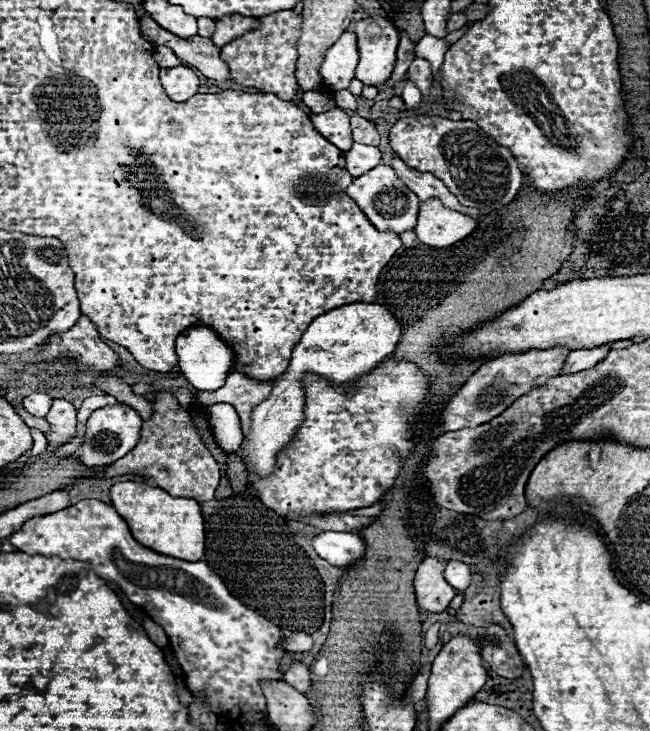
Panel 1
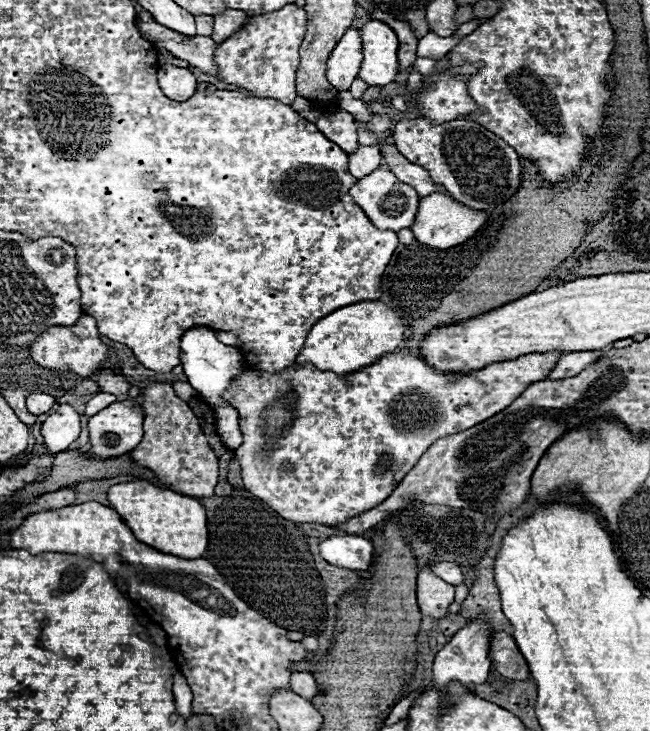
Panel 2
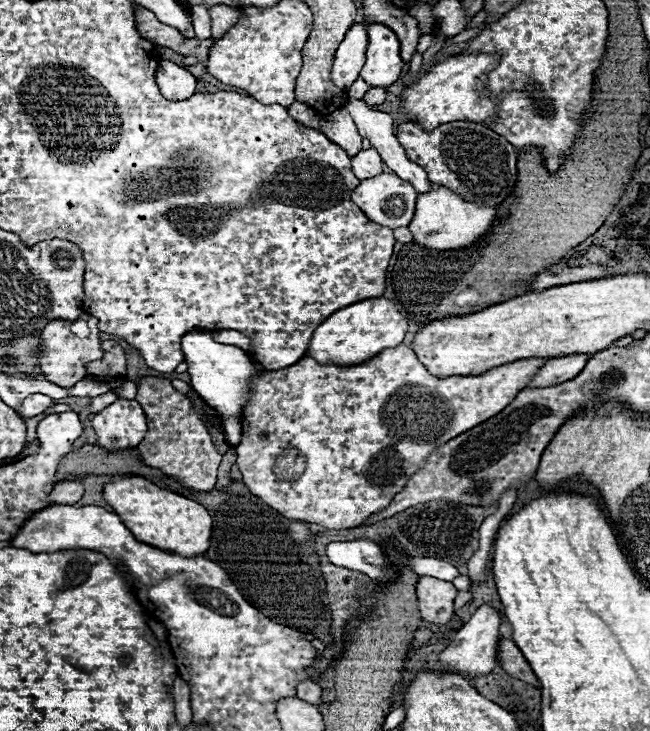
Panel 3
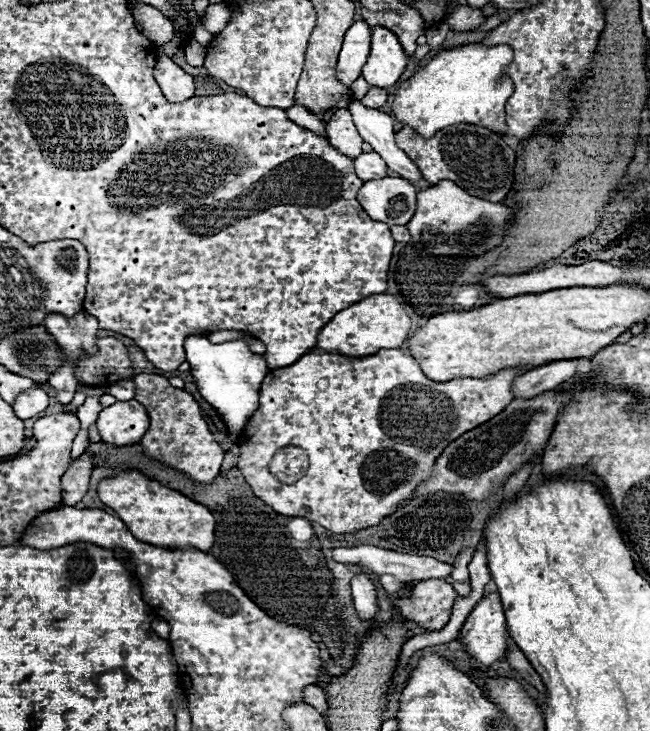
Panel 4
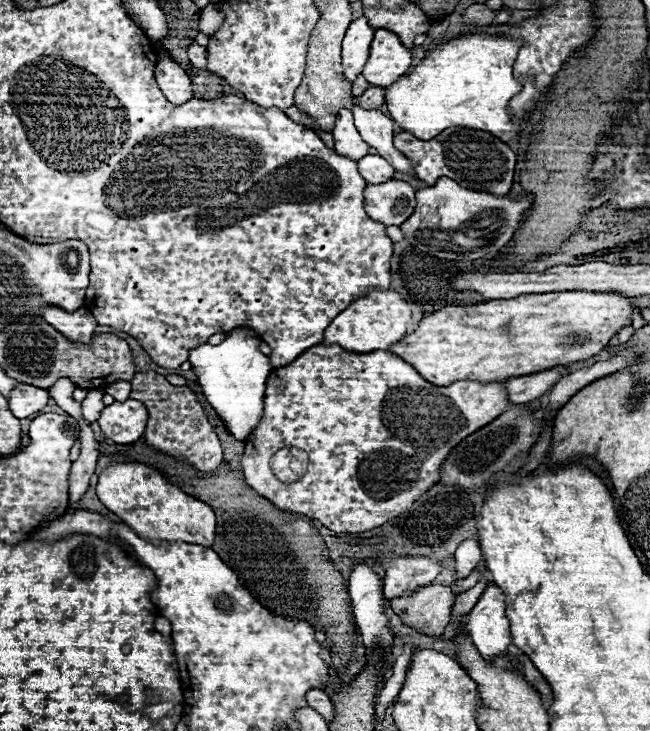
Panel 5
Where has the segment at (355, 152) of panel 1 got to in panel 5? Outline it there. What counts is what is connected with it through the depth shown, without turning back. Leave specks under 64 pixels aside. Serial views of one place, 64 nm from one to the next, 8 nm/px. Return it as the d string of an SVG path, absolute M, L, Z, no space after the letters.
M366 154L358 160L358 172L368 184L380 184L394 176L394 168L378 154Z

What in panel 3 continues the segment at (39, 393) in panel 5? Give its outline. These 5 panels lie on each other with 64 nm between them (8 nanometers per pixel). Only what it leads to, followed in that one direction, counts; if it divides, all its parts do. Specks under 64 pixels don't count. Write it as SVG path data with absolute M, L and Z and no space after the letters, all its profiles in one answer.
M30 394L28 398L24 398L20 412L22 412L22 416L32 418L32 416L42 414L46 408L50 408L52 402L54 400L50 396L46 396L46 394Z

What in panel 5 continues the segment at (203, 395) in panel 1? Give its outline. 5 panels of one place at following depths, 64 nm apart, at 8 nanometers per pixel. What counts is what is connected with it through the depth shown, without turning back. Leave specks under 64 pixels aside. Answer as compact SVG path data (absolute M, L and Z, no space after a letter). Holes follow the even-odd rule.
M318 344L314 348L308 348L302 356L298 356L292 364L282 366L282 368L274 368L266 380L266 394L264 394L264 416L260 418L258 426L252 430L252 434L244 440L244 456L242 456L242 472L246 476L246 482L266 500L270 500L274 506L294 512L294 514L304 514L312 520L320 520L322 526L326 526L328 530L334 532L348 532L348 534L358 534L358 532L366 532L370 528L376 528L380 524L384 524L386 520L392 520L394 516L400 516L402 512L406 512L414 500L418 500L426 490L432 488L434 482L438 482L440 478L440 466L446 460L446 456L450 454L450 450L464 440L466 436L470 436L472 432L476 432L478 428L486 426L490 420L494 420L496 416L500 416L506 408L510 406L510 400L506 396L506 386L504 382L474 382L474 380L458 380L456 384L450 386L434 386L428 380L424 380L416 368L412 368L412 364L406 364L406 360L402 360L400 356L384 350L384 352L370 352L370 354L354 354L354 352L346 352L340 346L324 346ZM284 446L296 446L308 452L310 462L308 462L308 472L304 474L304 478L300 478L298 482L292 484L284 484L280 482L272 470L270 470L270 458L274 456L274 452L278 452L278 448Z

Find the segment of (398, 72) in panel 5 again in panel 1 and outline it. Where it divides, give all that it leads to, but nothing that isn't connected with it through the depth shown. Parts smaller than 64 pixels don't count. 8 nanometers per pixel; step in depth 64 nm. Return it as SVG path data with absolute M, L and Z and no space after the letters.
M368 16L354 24L354 34L360 54L356 78L364 84L384 84L396 62L400 40L396 26L380 16Z

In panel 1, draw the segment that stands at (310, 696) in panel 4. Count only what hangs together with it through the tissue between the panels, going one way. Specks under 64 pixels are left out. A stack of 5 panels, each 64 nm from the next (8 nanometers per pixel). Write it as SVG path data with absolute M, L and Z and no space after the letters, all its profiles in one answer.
M292 660L288 670L284 670L284 680L288 684L292 684L298 692L308 692L308 688L310 688L310 670L302 662Z

